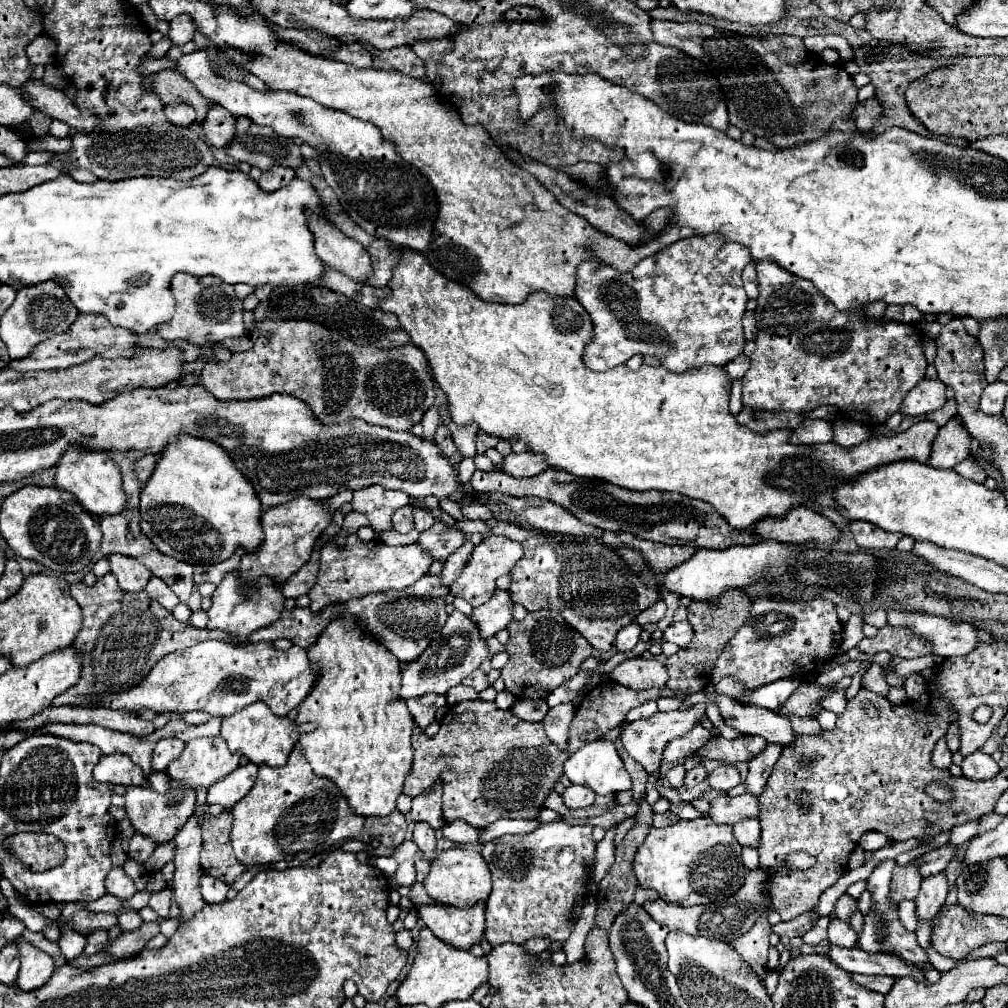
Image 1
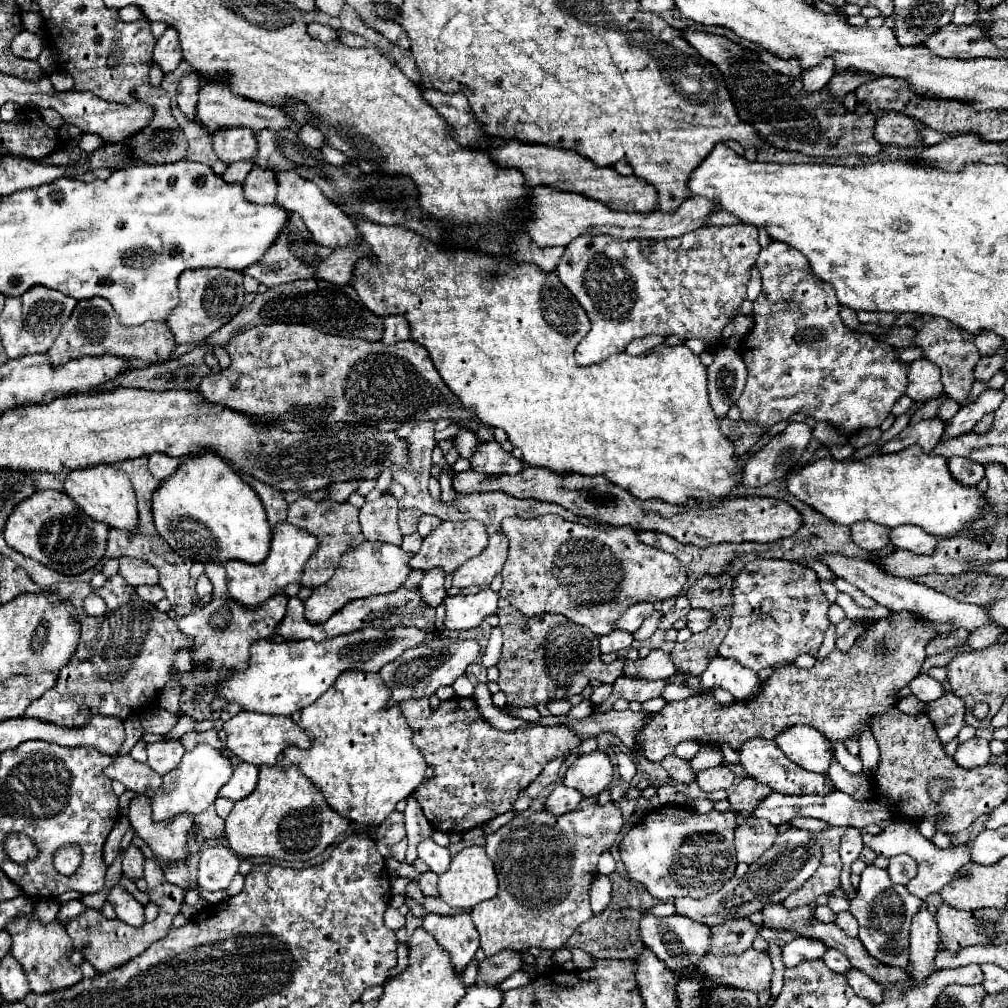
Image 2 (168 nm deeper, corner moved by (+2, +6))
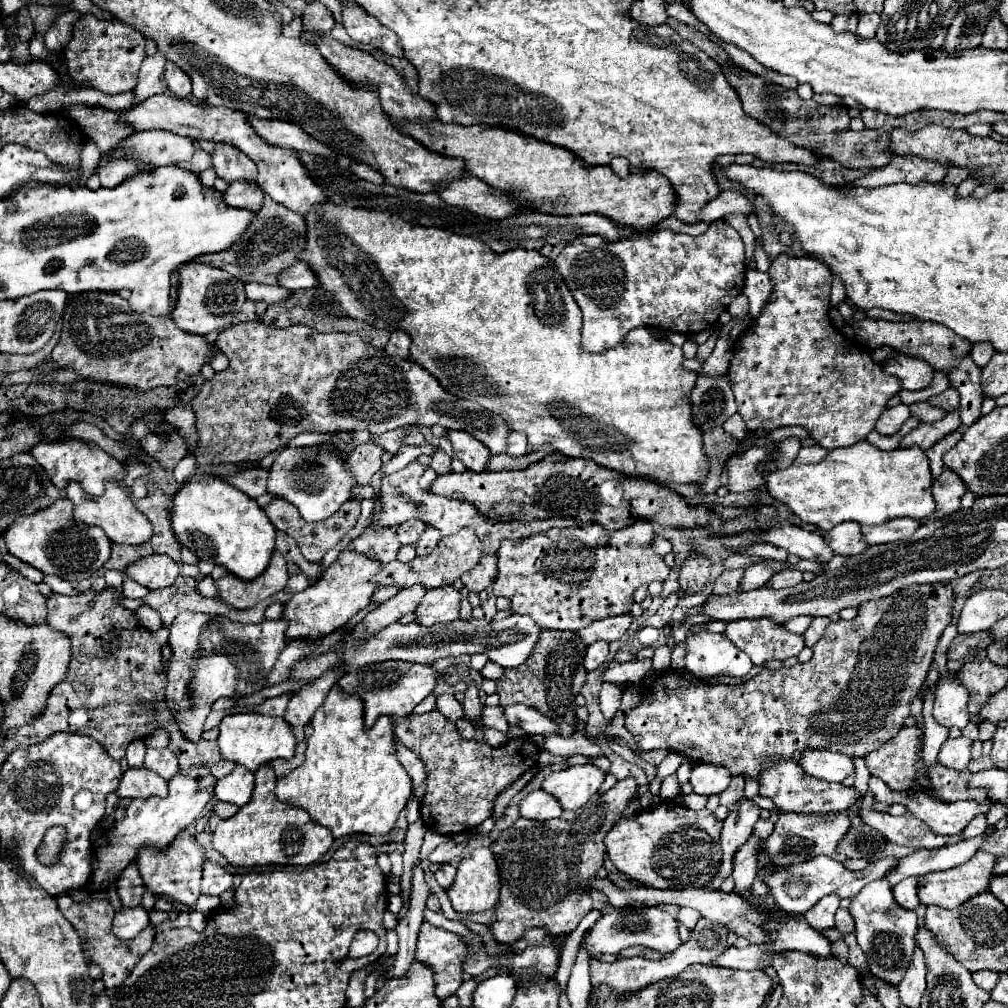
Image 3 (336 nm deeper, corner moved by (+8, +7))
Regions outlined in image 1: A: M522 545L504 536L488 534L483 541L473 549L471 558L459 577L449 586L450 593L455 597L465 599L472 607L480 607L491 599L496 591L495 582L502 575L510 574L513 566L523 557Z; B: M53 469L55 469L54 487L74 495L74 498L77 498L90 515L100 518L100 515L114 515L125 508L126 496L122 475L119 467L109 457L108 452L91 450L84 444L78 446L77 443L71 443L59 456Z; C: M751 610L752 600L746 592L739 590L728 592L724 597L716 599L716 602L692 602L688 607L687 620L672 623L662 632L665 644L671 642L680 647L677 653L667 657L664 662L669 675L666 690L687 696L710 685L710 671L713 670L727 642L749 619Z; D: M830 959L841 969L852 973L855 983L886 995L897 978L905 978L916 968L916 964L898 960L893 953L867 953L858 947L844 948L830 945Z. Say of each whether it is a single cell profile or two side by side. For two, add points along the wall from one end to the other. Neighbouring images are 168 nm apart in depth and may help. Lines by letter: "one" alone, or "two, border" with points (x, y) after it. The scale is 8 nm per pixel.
A: one
B: one
C: two, border (686, 621), (690, 624), (693, 634), (680, 647)
D: two, border (852, 974), (854, 972), (867, 975), (888, 974), (896, 978)

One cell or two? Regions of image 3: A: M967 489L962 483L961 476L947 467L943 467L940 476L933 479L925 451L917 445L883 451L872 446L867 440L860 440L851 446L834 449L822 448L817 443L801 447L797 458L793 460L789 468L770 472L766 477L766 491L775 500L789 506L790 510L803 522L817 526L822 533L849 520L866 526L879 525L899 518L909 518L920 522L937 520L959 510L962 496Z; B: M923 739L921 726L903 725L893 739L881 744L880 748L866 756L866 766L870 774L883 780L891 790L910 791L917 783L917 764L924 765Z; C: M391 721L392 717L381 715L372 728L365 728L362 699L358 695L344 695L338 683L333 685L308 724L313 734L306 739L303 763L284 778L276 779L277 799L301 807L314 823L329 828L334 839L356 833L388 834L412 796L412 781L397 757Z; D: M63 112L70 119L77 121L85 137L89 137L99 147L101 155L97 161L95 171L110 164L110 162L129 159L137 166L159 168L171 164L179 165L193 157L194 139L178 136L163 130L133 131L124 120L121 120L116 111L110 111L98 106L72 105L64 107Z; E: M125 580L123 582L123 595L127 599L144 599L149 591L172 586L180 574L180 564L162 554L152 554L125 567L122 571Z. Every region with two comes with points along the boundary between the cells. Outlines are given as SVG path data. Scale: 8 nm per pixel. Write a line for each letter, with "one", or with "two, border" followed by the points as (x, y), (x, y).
A: two, border (934, 479), (931, 484), (931, 493), (936, 501), (936, 506), (927, 519)
B: one
C: one
D: two, border (134, 131), (117, 145), (101, 155)
E: two, border (125, 579), (134, 579), (150, 590)

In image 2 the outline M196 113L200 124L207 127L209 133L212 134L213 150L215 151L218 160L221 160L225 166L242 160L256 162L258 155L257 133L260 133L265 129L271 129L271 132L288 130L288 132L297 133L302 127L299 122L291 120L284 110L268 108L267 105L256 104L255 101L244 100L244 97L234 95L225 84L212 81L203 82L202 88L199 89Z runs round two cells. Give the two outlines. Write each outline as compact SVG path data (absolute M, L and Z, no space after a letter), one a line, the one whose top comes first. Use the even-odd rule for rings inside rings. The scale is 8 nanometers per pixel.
M212 81L203 82L202 88L199 89L196 113L198 121L204 127L207 127L210 134L218 130L239 127L251 129L254 134L260 133L265 129L271 129L271 132L288 130L288 132L297 133L302 127L299 122L291 120L284 110L268 108L267 105L244 100L244 97L234 95L225 84Z
M233 128L212 133L213 150L225 166L238 161L256 162L258 144L256 134L248 128Z

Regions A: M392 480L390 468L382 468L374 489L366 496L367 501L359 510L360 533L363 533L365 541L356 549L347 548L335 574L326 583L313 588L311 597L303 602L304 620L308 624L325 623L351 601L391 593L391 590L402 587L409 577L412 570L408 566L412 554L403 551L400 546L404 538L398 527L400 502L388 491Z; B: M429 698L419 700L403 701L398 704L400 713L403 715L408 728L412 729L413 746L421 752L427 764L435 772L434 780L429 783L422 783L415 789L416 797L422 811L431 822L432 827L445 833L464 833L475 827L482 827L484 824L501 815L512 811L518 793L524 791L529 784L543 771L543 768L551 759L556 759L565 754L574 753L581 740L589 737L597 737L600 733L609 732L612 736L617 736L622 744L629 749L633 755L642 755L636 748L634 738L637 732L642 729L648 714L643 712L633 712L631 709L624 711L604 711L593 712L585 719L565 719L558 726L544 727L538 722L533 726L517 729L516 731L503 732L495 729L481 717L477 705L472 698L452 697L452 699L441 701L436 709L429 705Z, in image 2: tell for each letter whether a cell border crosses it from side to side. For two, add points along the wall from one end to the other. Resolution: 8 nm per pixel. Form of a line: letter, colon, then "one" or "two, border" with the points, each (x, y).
A: two, border (365, 540), (387, 542), (399, 546)
B: two, border (558, 726), (565, 725), (580, 740)

